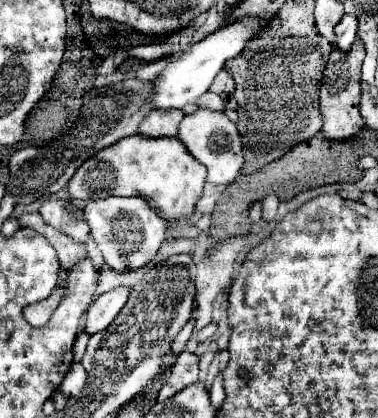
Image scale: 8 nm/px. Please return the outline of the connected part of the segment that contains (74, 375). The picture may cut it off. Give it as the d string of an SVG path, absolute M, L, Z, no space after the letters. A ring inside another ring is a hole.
M74 362L74 364L72 364L72 370L66 374L60 390L70 398L70 396L76 396L76 394L84 388L84 382L86 382L84 368L82 368L78 362Z

